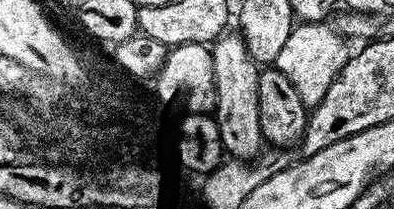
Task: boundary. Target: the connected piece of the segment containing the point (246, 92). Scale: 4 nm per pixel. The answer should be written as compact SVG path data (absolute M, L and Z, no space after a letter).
M237 31L222 33L216 41L212 42L211 52L217 88L215 120L219 127L222 150L233 159L256 158L263 149L257 95L258 62L254 61L245 45L245 38Z

